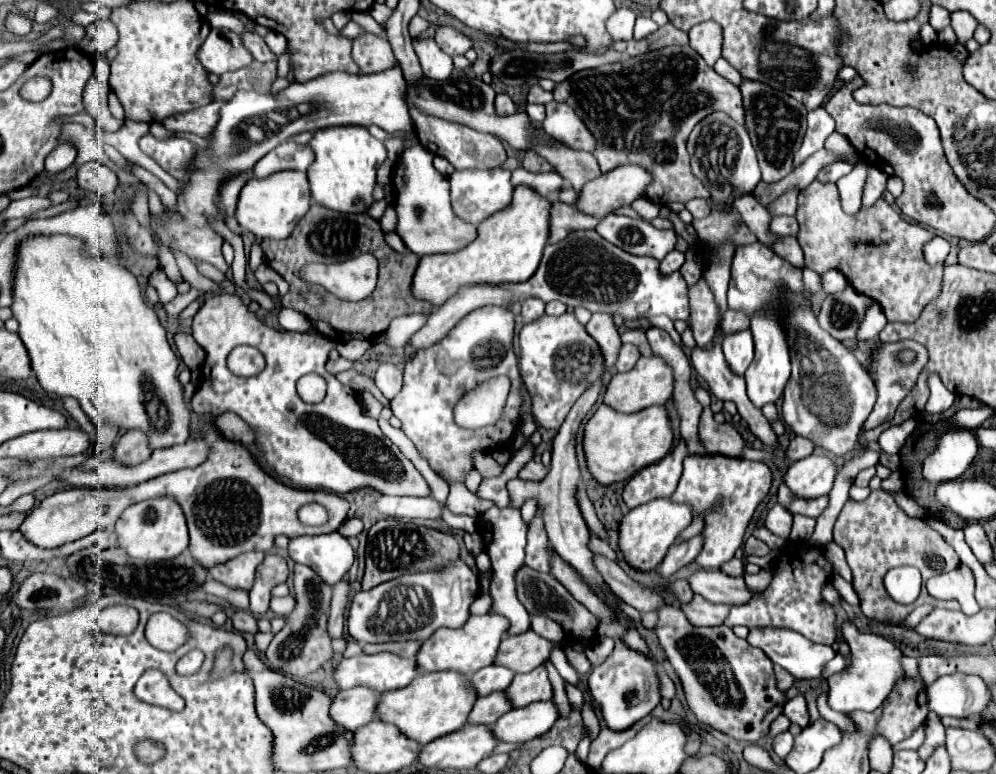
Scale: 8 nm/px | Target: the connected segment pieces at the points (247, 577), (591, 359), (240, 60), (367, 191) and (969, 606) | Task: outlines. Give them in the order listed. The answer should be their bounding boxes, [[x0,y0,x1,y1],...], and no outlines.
[[209,552,265,592],[519,312,603,430],[199,28,253,74],[307,126,387,212],[927,564,979,614]]

